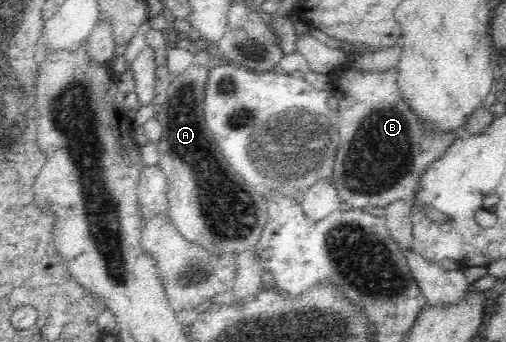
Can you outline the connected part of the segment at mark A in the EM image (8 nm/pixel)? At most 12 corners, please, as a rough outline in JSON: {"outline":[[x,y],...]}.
{"outline":[[209,67],[167,88],[155,118],[167,216],[220,257],[254,252],[267,199],[204,118]]}

